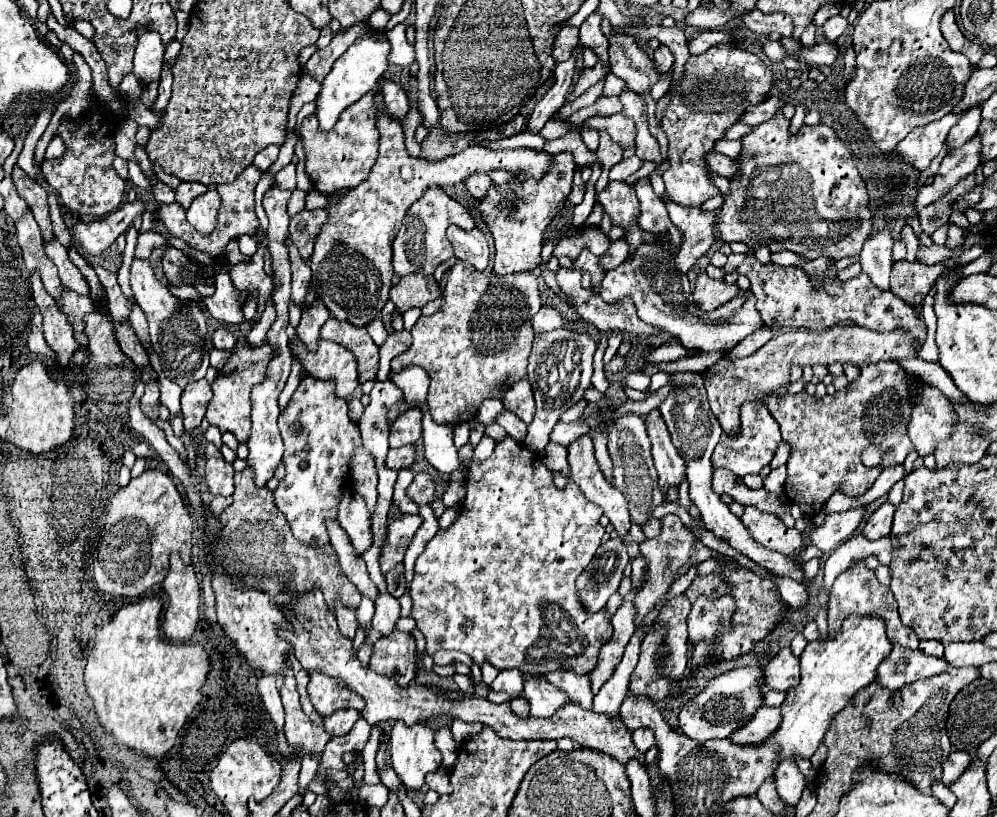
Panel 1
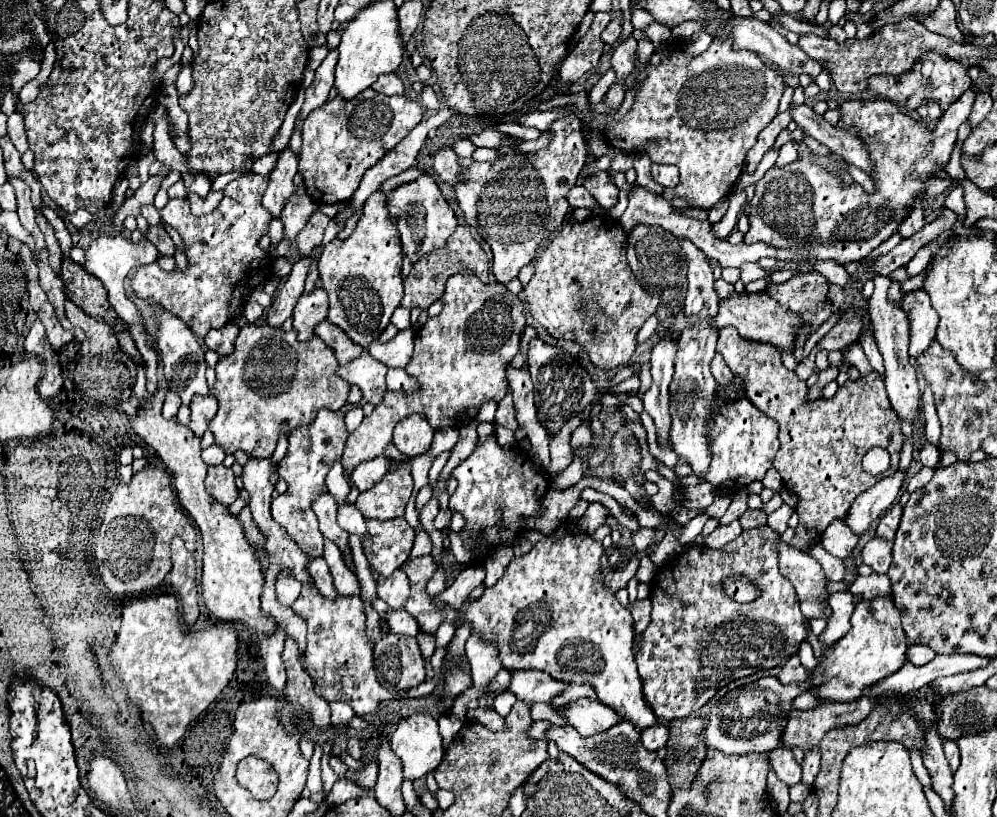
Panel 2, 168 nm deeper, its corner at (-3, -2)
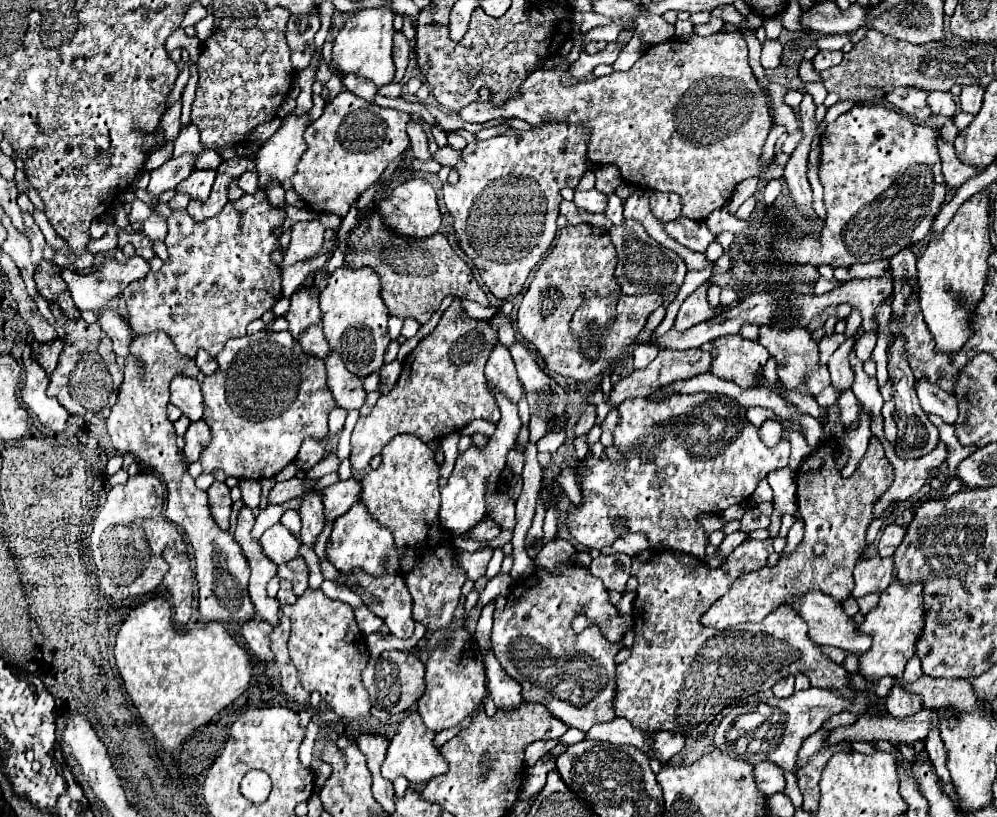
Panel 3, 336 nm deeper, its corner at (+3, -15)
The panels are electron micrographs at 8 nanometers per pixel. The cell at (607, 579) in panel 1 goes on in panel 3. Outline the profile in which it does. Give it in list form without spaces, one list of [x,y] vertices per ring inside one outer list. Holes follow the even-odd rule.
[[[610,554],[610,556],[598,556],[592,560],[590,572],[594,572],[606,590],[618,590],[624,592],[626,582],[630,578],[630,556],[626,554]]]

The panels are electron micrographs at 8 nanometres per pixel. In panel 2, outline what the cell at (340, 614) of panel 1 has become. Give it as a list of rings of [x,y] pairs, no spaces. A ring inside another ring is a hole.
[[[316,557],[308,563],[308,569],[310,569],[310,575],[318,587],[318,591],[330,599],[330,595],[338,595],[338,589],[334,587],[334,581],[332,581],[332,575],[330,575],[330,569],[324,561],[324,557]]]

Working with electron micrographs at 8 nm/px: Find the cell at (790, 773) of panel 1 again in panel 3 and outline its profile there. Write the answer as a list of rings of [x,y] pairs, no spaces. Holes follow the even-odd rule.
[[[760,762],[754,766],[754,782],[760,792],[772,796],[784,790],[784,772],[774,762]]]

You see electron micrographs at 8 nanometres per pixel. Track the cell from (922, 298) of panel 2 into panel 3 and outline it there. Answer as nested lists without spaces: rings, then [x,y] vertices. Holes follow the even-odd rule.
[[[920,380],[916,384],[920,406],[924,412],[938,414],[946,424],[954,424],[958,418],[958,402],[950,394],[942,392],[936,384]]]

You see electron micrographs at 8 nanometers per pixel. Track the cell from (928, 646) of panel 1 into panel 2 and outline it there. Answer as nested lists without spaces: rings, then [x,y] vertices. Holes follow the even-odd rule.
[[[910,645],[910,649],[908,649],[908,661],[914,665],[924,665],[924,663],[932,661],[934,657],[936,657],[936,653],[924,645]]]

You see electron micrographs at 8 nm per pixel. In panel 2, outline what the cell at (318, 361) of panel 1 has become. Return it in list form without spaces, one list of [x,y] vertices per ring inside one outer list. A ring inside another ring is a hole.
[[[246,323],[240,329],[240,335],[236,337],[234,353],[220,357],[216,365],[216,385],[210,393],[218,399],[218,413],[210,421],[208,429],[214,433],[216,443],[224,447],[228,455],[242,449],[246,451],[246,455],[270,457],[276,449],[282,421],[288,421],[288,431],[290,431],[292,427],[312,423],[312,419],[316,419],[316,413],[322,407],[330,411],[338,411],[348,401],[350,383],[336,375],[338,367],[340,365],[334,351],[316,335],[312,341],[302,343],[298,341],[294,329],[284,331],[280,327],[274,329],[268,325]]]

